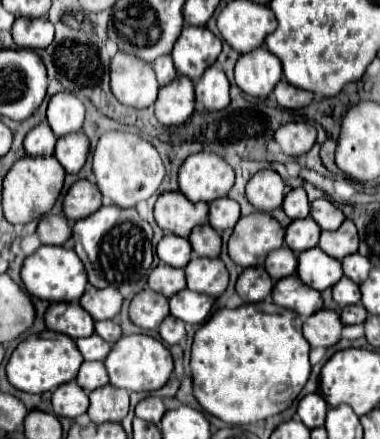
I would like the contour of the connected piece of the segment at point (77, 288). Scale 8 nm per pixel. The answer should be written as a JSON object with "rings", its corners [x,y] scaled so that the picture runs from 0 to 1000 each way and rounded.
{"rings":[[[108,560],[97,574],[71,583],[55,610],[55,638],[82,674],[129,688],[203,688],[229,651],[218,597],[197,579],[197,569],[176,569],[166,560]]]}

